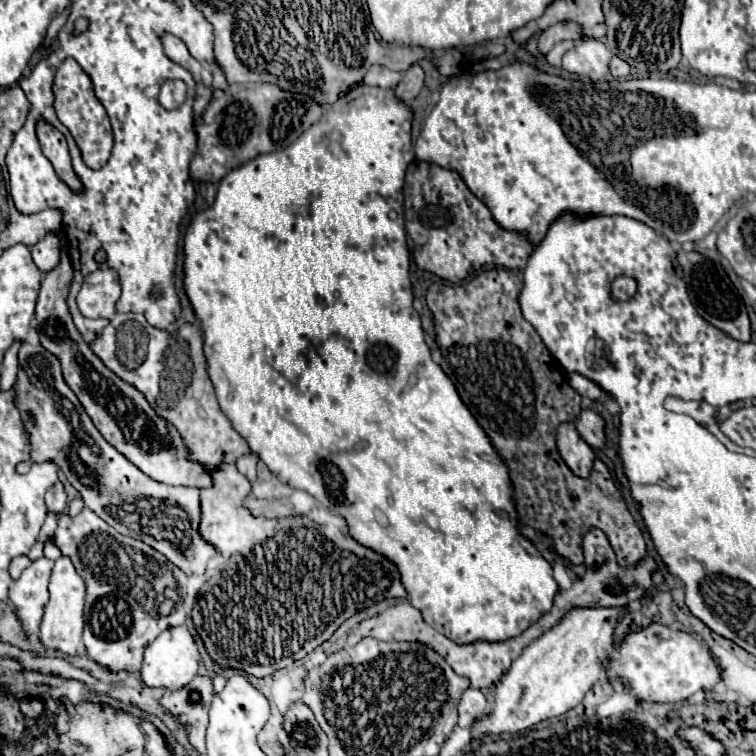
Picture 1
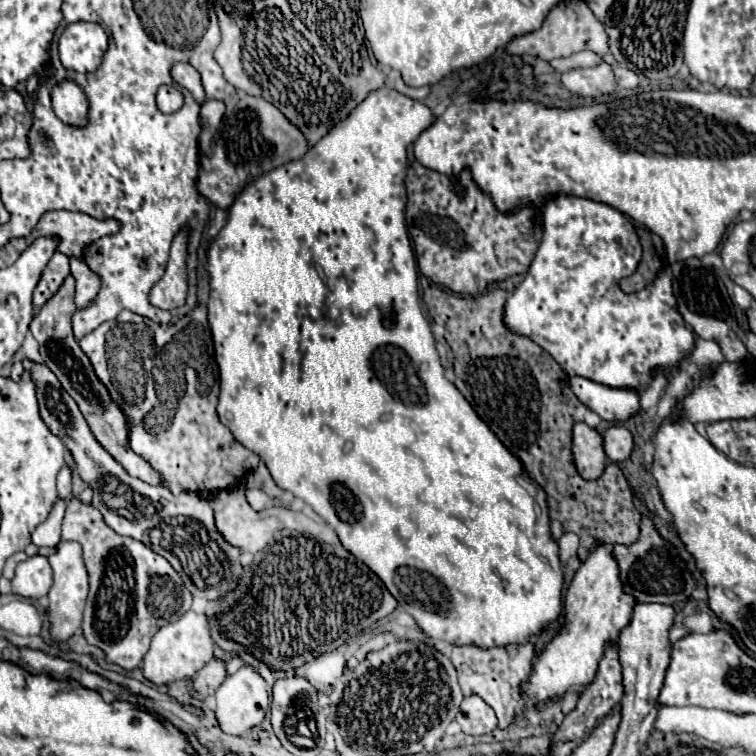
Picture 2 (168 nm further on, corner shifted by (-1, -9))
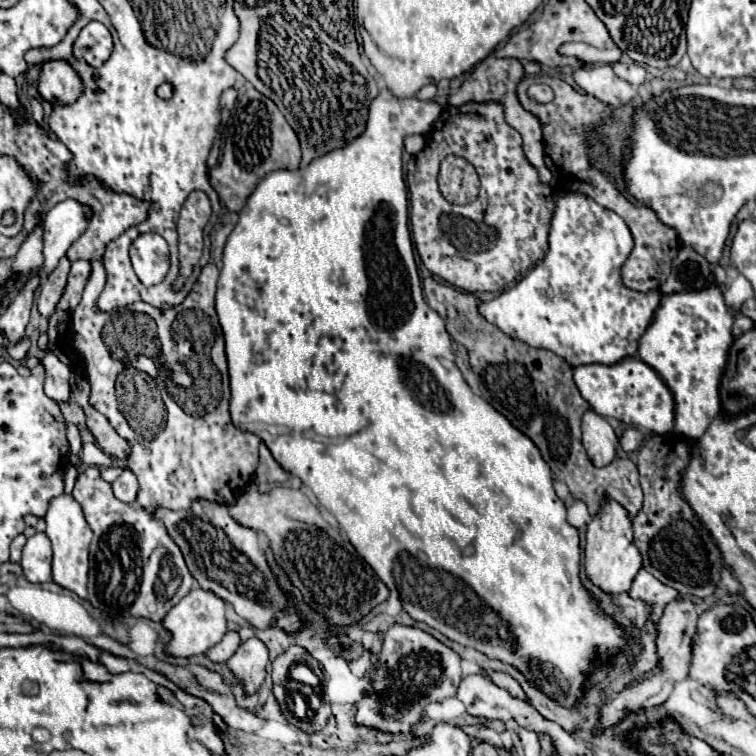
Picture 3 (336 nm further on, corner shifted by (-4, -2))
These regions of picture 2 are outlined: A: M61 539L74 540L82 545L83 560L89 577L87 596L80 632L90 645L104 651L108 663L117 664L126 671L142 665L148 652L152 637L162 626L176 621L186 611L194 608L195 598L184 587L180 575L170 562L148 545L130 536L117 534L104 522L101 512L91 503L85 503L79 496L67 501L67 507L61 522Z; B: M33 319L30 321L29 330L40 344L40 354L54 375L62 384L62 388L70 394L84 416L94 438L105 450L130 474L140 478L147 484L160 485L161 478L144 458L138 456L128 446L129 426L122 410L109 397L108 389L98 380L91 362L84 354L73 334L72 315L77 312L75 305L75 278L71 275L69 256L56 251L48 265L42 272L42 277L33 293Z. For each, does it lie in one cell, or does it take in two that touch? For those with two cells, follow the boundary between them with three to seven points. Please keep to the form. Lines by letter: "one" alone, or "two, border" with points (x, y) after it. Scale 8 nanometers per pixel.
A: one
B: two, border (70, 275), (53, 294), (36, 312)

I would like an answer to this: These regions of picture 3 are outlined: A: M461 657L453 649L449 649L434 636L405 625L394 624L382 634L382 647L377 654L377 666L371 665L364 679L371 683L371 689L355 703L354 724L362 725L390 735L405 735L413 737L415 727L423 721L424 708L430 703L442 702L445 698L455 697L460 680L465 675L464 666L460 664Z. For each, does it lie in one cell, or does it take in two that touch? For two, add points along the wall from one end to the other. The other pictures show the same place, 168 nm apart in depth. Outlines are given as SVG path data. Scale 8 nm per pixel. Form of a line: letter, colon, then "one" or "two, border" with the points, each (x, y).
A: one

